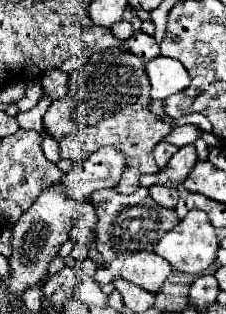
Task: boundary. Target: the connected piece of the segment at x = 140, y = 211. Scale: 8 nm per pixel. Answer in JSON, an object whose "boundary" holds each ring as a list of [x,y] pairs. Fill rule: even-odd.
{"boundary":[[[137,188],[129,196],[121,196],[119,192],[113,190],[113,198],[107,198],[107,200],[111,200],[109,206],[103,206],[103,194],[105,192],[99,190],[99,192],[95,192],[95,196],[91,196],[91,202],[99,216],[97,250],[107,260],[107,268],[97,270],[95,282],[107,284],[107,282],[113,282],[115,278],[123,278],[123,280],[129,280],[155,294],[163,286],[167,276],[171,274],[171,264],[167,264],[167,260],[157,256],[153,252],[153,246],[157,244],[161,234],[173,230],[179,224],[175,210],[155,204],[153,198],[149,196],[147,188]],[[153,232],[155,232],[155,238],[149,236]]]}

